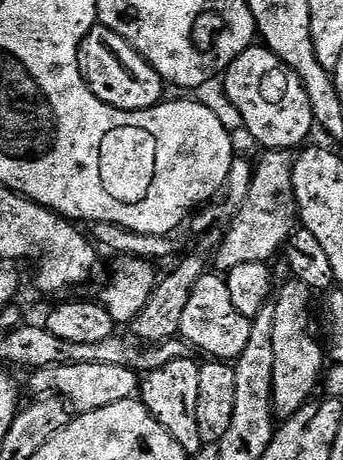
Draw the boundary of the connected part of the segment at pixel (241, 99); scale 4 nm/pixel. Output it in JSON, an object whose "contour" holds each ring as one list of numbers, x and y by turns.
{"contour":[[248,51,233,59,221,77,223,93,228,103,239,112,248,135,257,144,264,145,264,150,298,150,315,125,316,102,305,91,297,71,288,67,276,53,255,52]]}

